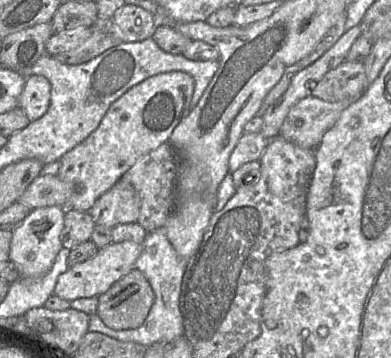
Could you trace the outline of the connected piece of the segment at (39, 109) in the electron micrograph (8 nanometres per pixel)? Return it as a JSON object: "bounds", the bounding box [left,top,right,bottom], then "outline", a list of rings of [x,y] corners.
{"bounds":[19,75,50,122],"outline":[[[42,75],[27,76],[24,89],[20,95],[19,107],[31,122],[39,119],[47,112],[50,100],[50,81]]]}

